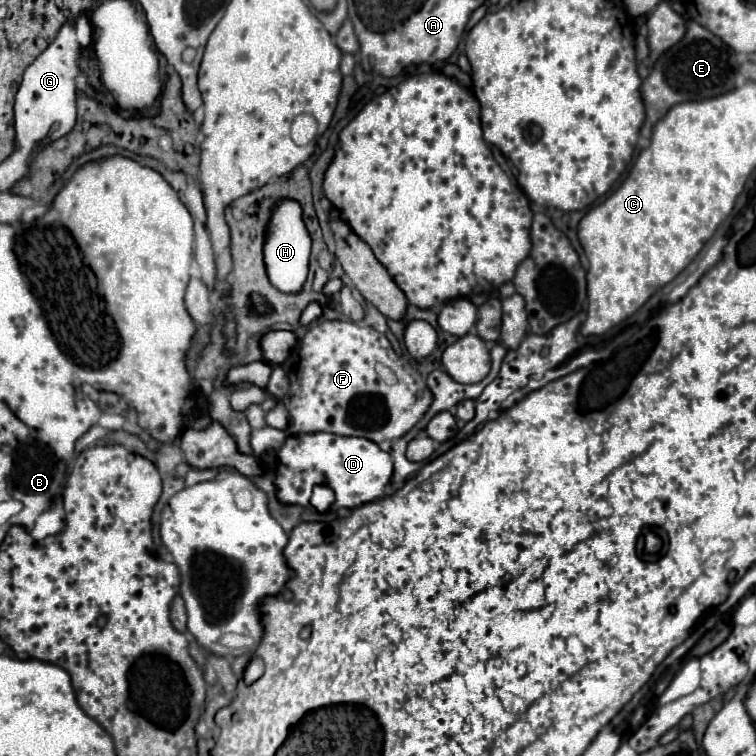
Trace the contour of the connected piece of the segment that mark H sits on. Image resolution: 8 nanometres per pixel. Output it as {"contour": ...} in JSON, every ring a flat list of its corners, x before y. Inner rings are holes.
{"contour":[[283,200,275,206,273,218,269,222,267,238,265,238,265,264,269,280,281,292,299,292,309,270,309,252,311,252,311,238,301,218,301,206,293,200]]}

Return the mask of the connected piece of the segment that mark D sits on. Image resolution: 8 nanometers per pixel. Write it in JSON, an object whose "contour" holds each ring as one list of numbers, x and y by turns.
{"contour":[[331,432,289,434,285,444,279,450,279,468,277,468,277,476,273,484,277,488,277,500,281,504,299,504,307,508,309,498,311,498,311,486,315,486,317,482,325,482,335,492,335,508,359,508,383,496,383,488,389,484,391,474,393,474,391,456,367,438,345,438]]}

